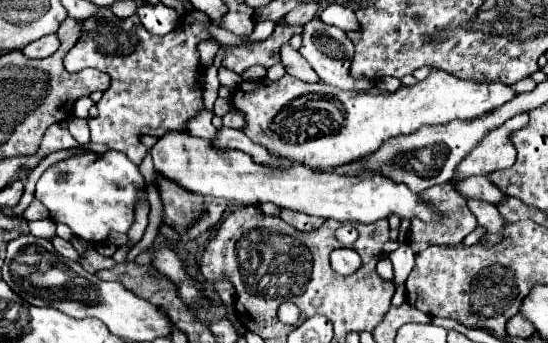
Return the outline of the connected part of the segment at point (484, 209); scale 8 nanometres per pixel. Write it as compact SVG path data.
M468 198L468 208L470 212L476 216L478 224L484 226L488 230L488 234L494 234L494 242L482 242L482 244L496 244L496 240L500 240L500 228L502 224L506 224L500 216L500 212L488 204L484 200L476 200L476 198Z

